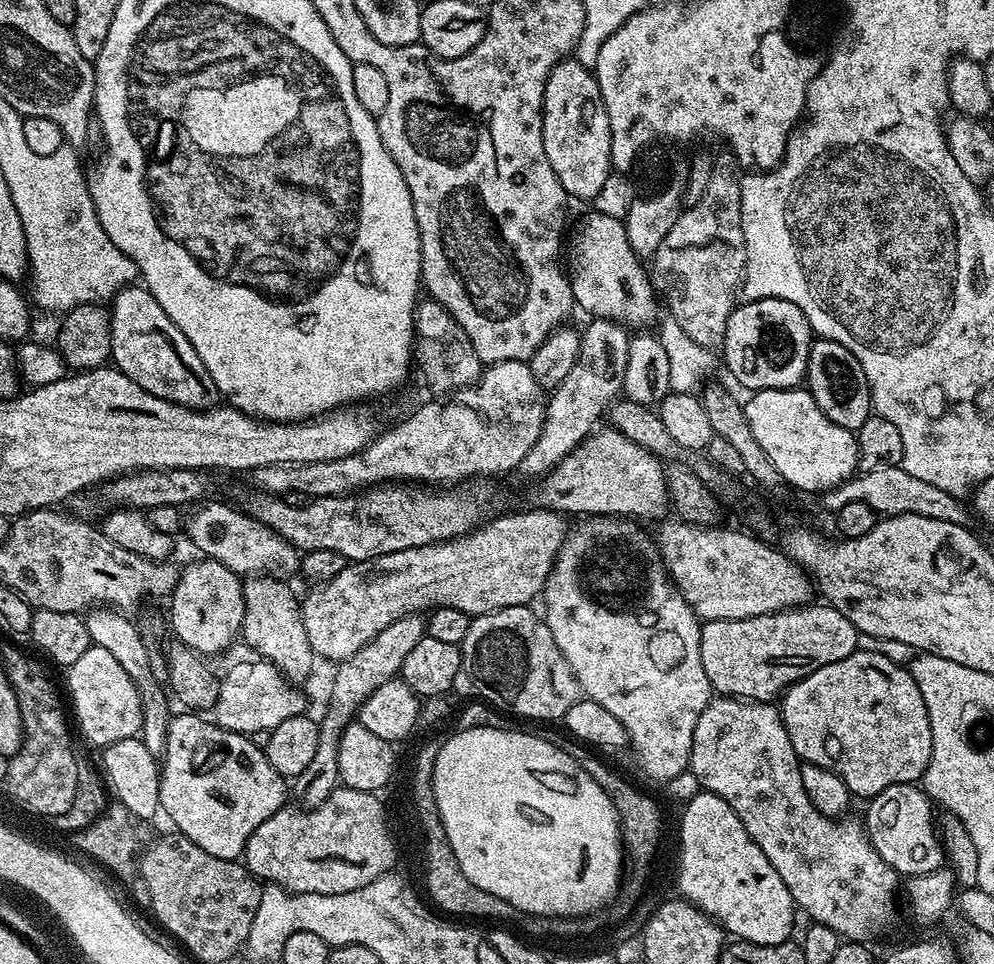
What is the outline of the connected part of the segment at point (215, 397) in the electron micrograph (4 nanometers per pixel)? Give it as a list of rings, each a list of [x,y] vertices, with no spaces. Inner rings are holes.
[[[125,286],[112,297],[111,363],[126,373],[142,390],[171,404],[195,412],[208,412],[221,403],[222,397],[214,378],[206,370],[198,350],[190,346],[186,334],[170,322],[166,310],[158,306],[158,298],[147,287]]]

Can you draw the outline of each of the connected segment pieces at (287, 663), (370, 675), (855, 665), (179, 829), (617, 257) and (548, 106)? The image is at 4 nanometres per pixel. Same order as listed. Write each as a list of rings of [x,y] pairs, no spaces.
[[[252,574],[243,581],[244,627],[242,640],[253,648],[257,657],[271,662],[278,671],[296,676],[312,672],[314,653],[304,625],[301,601],[292,593],[291,583],[271,574]]]
[[[419,613],[404,615],[396,619],[384,630],[380,630],[364,647],[360,647],[350,658],[339,661],[330,694],[328,696],[328,708],[323,718],[319,719],[319,734],[317,753],[306,770],[295,779],[294,792],[304,797],[307,807],[316,807],[325,802],[340,782],[338,770],[338,746],[345,727],[350,724],[359,713],[359,708],[378,687],[384,682],[395,679],[401,670],[411,650],[417,646],[426,634],[426,620]]]
[[[857,650],[851,652],[846,658],[842,658],[842,662],[830,662],[830,666],[822,666],[818,670],[814,670],[814,674],[810,674],[784,689],[778,707],[780,718],[788,731],[788,742],[794,746],[801,761],[814,764],[819,768],[828,768],[834,774],[838,774],[842,778],[842,782],[846,782],[848,791],[853,797],[871,798],[882,790],[886,790],[886,786],[911,784],[919,781],[925,770],[928,769],[932,753],[932,735],[930,734],[930,714],[926,714],[926,702],[922,702],[922,692],[918,690],[918,684],[914,682],[911,671],[902,665],[896,665],[883,654]]]
[[[184,710],[173,715],[168,724],[168,733],[164,739],[164,754],[160,770],[160,807],[163,815],[172,819],[177,833],[190,842],[202,846],[206,854],[214,854],[214,858],[240,860],[243,857],[247,840],[258,826],[270,818],[278,809],[285,807],[284,795],[290,792],[285,777],[270,766],[268,756],[262,748],[254,746],[254,742],[243,732],[231,732],[220,727],[211,719],[200,714]]]
[[[595,210],[589,212],[589,216],[584,216],[577,222],[572,237],[570,237],[570,232],[566,240],[566,268],[570,273],[573,301],[579,307],[581,304],[589,312],[589,317],[617,321],[628,330],[647,329],[652,326],[648,324],[652,324],[656,320],[658,293],[652,285],[645,266],[643,268],[640,265],[643,264],[641,257],[637,256],[630,246],[627,230],[624,228],[624,220],[610,218],[610,214],[602,214]]]
[[[565,58],[556,64],[546,82],[542,142],[546,150],[546,158],[550,158],[550,166],[554,166],[554,174],[558,182],[562,182],[564,193],[573,201],[595,201],[602,186],[606,186],[609,176],[613,175],[612,131],[593,69],[582,66],[575,58]]]

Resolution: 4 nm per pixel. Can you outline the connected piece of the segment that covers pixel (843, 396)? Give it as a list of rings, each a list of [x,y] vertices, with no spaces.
[[[813,339],[808,351],[806,390],[812,395],[822,414],[826,414],[830,422],[843,428],[860,428],[862,422],[866,422],[866,418],[873,415],[872,395],[858,358],[854,358],[854,354],[846,350],[846,346],[833,340]]]

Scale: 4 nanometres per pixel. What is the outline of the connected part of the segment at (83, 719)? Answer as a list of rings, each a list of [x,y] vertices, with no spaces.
[[[95,646],[88,648],[86,654],[78,658],[78,662],[67,665],[66,672],[68,672],[68,692],[72,695],[71,711],[72,708],[76,711],[76,724],[90,743],[97,744],[97,749],[103,750],[114,742],[122,742],[126,738],[137,735],[142,724],[140,695],[134,682],[130,680],[130,674],[118,662],[118,658],[110,654],[110,650],[102,650]]]

